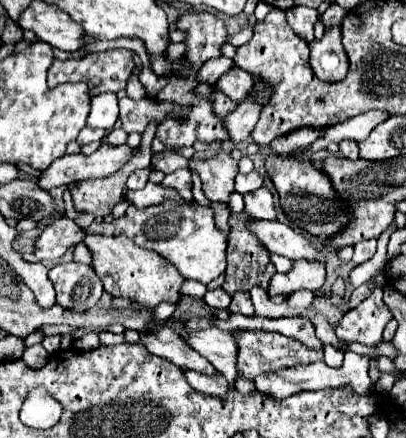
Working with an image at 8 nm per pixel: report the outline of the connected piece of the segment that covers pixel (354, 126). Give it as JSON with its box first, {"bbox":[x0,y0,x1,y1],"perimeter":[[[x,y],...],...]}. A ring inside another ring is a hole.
{"bbox":[310,110,390,152],"perimeter":[[[370,110],[370,112],[364,112],[360,116],[354,116],[352,120],[344,120],[332,128],[326,128],[326,134],[316,140],[312,146],[310,146],[310,152],[318,152],[318,150],[324,150],[330,142],[342,142],[346,138],[350,140],[364,140],[368,138],[368,134],[384,120],[388,120],[390,114],[384,114],[380,110]]]}

